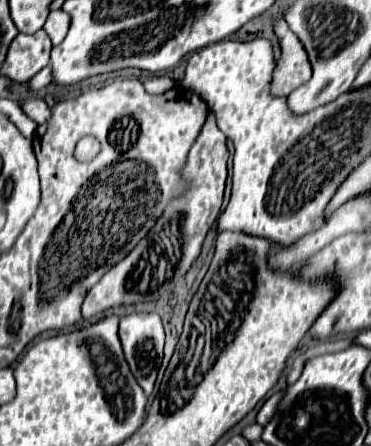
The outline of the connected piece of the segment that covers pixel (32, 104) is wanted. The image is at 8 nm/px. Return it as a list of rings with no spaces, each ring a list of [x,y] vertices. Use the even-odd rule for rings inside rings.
[[[27,99],[21,103],[21,107],[37,123],[47,123],[47,119],[51,119],[51,111],[43,99]]]

